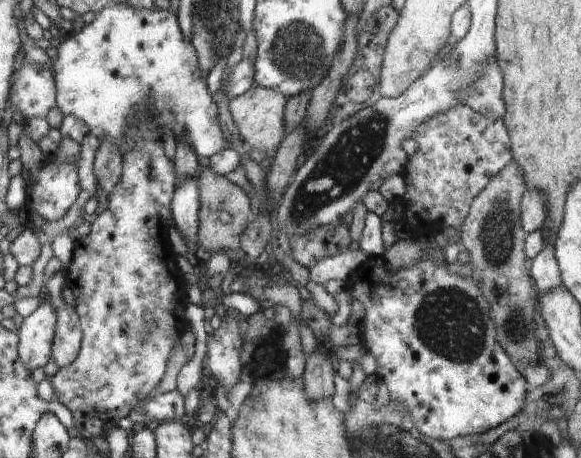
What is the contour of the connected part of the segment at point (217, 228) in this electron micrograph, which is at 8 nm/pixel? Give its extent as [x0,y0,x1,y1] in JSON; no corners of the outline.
[197,163,251,256]

